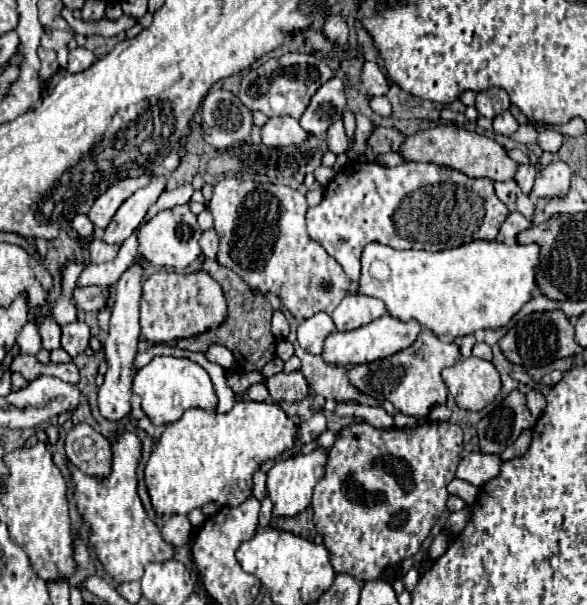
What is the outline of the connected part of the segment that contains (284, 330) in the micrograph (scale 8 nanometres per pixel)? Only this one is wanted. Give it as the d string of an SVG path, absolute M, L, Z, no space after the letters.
M281 311L273 313L273 333L277 339L285 339L285 335L289 333L289 323Z

